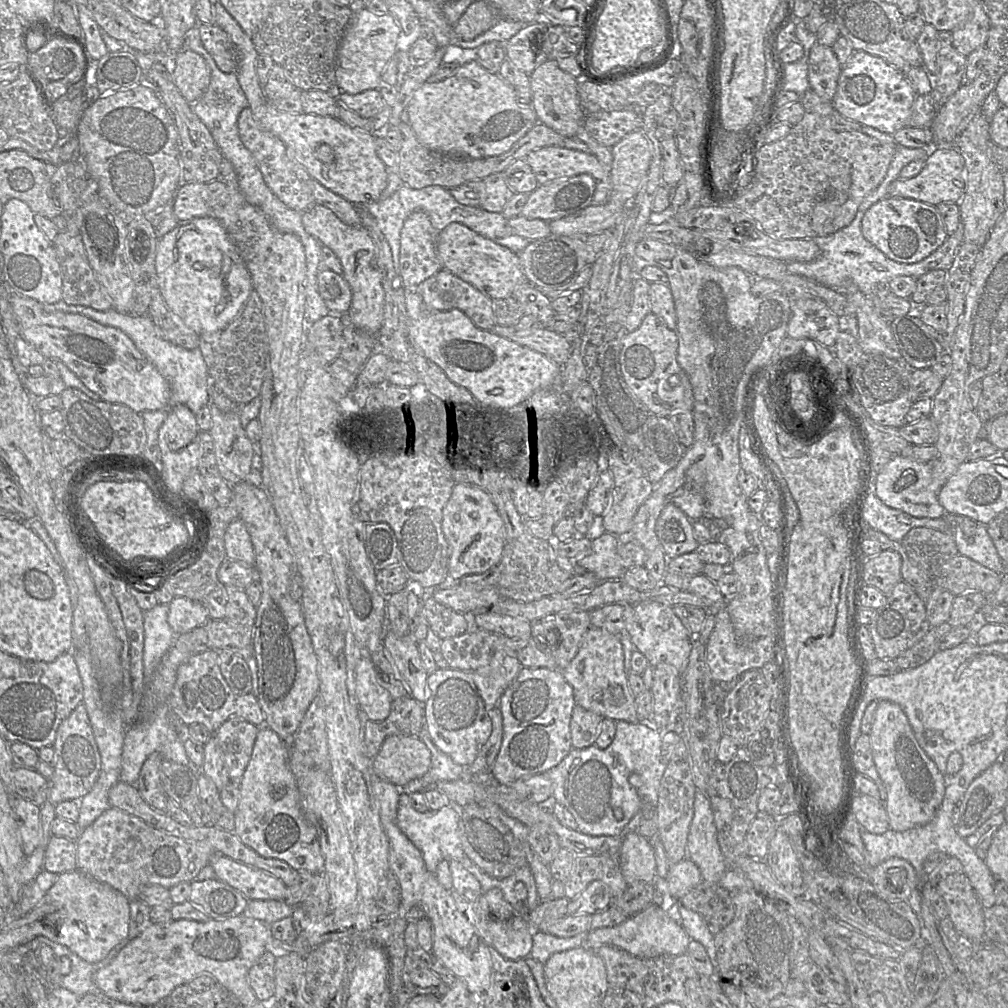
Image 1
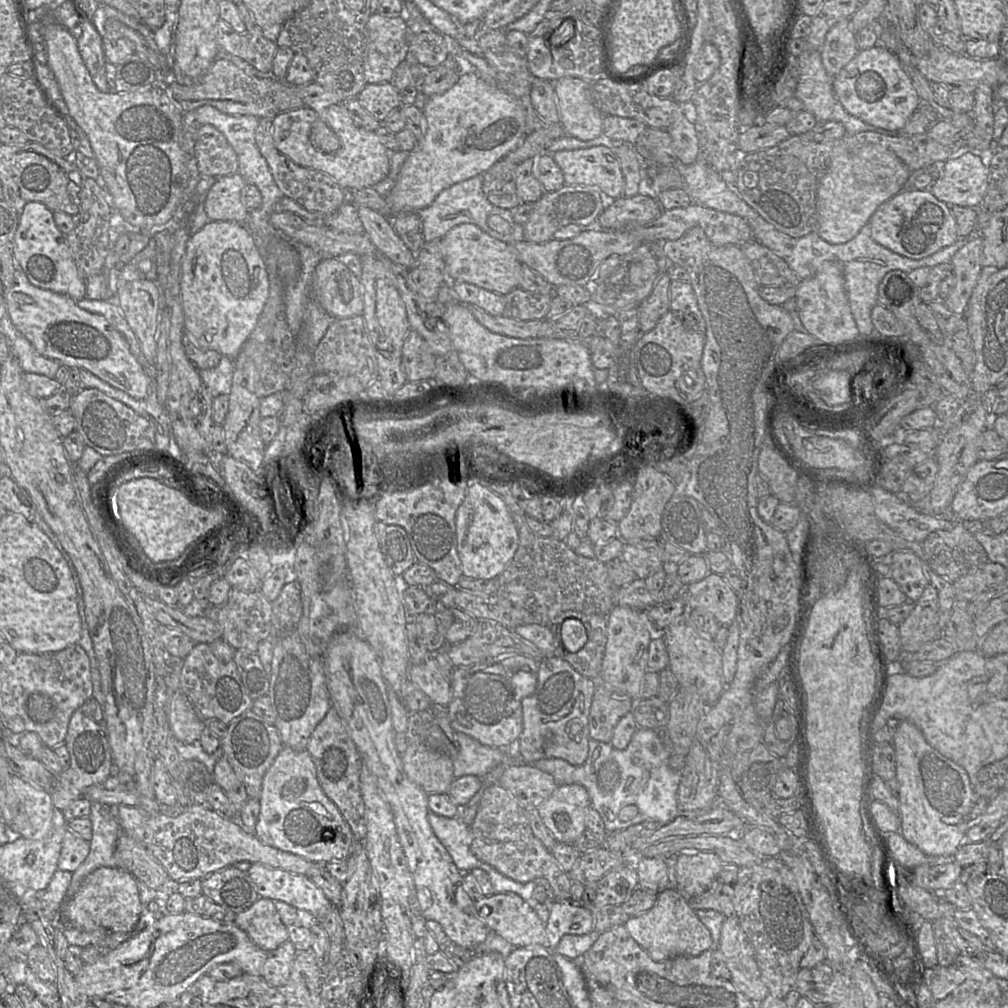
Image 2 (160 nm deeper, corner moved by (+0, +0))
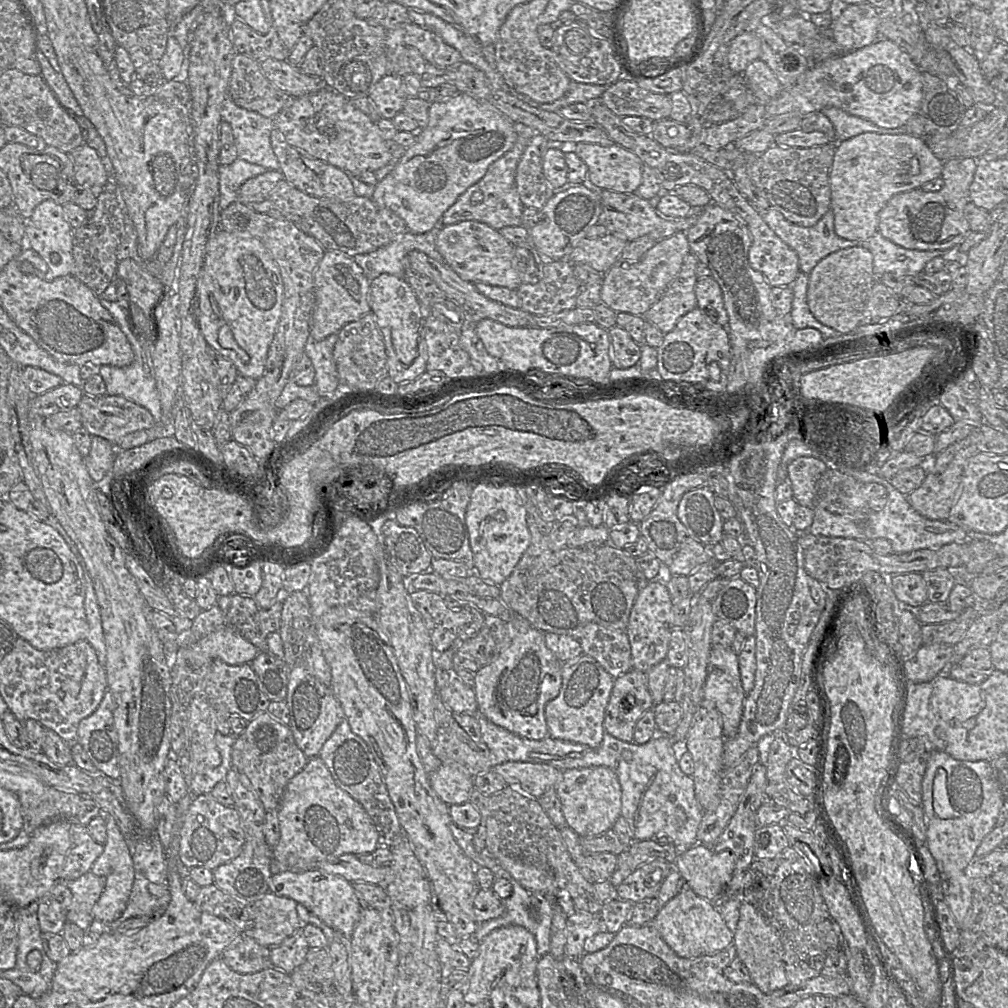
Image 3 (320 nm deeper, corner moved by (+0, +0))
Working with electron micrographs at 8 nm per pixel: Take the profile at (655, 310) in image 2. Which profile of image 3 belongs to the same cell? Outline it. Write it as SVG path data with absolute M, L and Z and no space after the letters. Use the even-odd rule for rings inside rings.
M693 253L685 257L679 273L662 297L643 315L647 322L662 332L669 333L682 316L697 308L695 285L698 280L698 263L699 260Z

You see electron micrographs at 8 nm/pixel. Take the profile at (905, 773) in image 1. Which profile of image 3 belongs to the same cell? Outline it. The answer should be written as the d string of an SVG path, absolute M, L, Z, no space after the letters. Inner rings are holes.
M933 751L922 780L922 809L925 814L926 846L941 874L944 901L961 929L968 929L973 890L966 868L984 837L996 826L1004 796L990 762L961 761L945 752Z

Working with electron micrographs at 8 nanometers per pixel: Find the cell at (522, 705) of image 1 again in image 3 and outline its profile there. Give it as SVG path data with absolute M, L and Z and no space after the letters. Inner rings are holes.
M581 655L561 662L562 685L558 696L547 703L545 718L549 738L598 747L605 733L604 717L614 686L613 678L594 658Z

